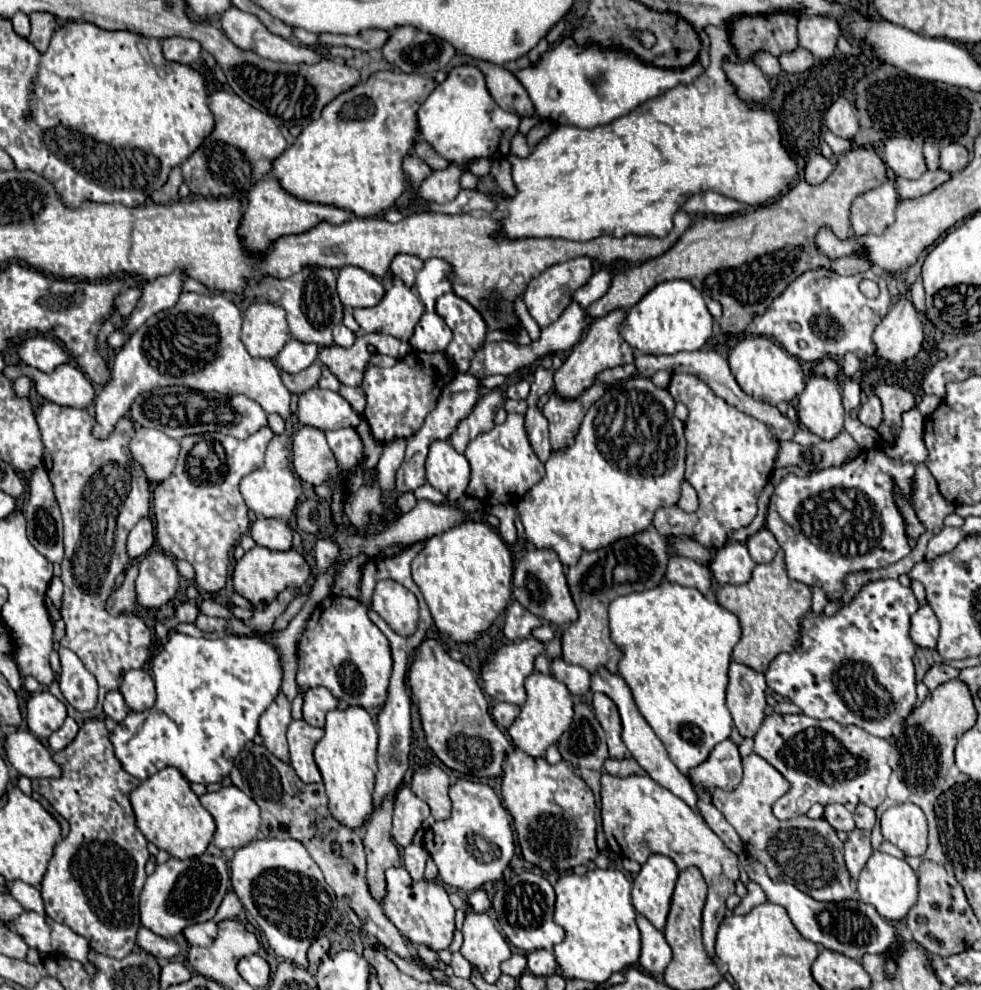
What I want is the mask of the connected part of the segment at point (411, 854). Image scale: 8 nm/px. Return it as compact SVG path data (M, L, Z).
M406 846L404 848L404 868L410 872L414 880L424 878L424 864L426 864L426 850L420 846Z

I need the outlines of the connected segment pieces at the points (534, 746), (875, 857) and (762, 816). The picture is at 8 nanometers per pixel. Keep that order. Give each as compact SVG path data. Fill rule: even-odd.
M532 672L526 682L526 702L522 704L522 714L516 718L516 722L508 728L508 734L512 736L514 744L518 748L522 748L526 754L538 758L546 752L546 748L556 742L570 726L572 722L572 696L566 688L566 684L554 680L554 676L550 674L542 674L542 672Z
M874 852L858 876L858 898L874 906L886 920L902 920L918 898L918 878L906 860L898 860L884 852Z
M754 752L742 762L744 776L740 784L732 792L714 788L712 802L738 832L744 842L744 850L766 866L772 880L790 882L808 896L814 896L814 900L840 902L856 898L836 830L830 828L824 818L812 820L808 816L798 816L794 820L778 820L772 814L772 804L786 793L788 782L772 764Z

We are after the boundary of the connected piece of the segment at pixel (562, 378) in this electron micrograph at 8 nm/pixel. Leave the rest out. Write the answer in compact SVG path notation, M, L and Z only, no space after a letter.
M614 310L602 318L592 320L592 326L588 330L588 336L584 336L570 352L570 356L566 358L566 362L560 366L560 370L554 374L554 384L556 384L556 392L564 398L576 398L580 396L586 388L590 388L596 380L596 374L608 368L616 368L616 366L624 366L624 364L632 364L634 362L634 350L630 348L630 344L624 342L624 338L620 336L620 324L626 318L626 310Z

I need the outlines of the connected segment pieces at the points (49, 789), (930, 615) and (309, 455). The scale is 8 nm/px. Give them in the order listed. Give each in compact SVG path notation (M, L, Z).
M98 718L86 720L72 744L66 746L62 752L54 752L54 758L62 766L62 778L32 780L32 788L36 788L36 792L44 796L52 804L52 808L70 824L70 832L54 848L54 856L40 884L46 914L60 924L66 924L72 932L78 932L78 936L90 940L90 948L94 952L112 958L124 958L136 946L136 932L140 928L138 896L146 880L144 864L150 858L146 850L148 842L138 830L136 816L130 806L130 792L140 784L140 780L130 776L120 766L112 750L110 732Z
M924 604L914 612L910 622L912 622L910 638L914 640L914 644L922 646L922 648L936 648L938 618L936 618L934 610L928 604Z
M304 426L292 440L292 468L308 484L322 484L338 474L336 460L322 430Z

